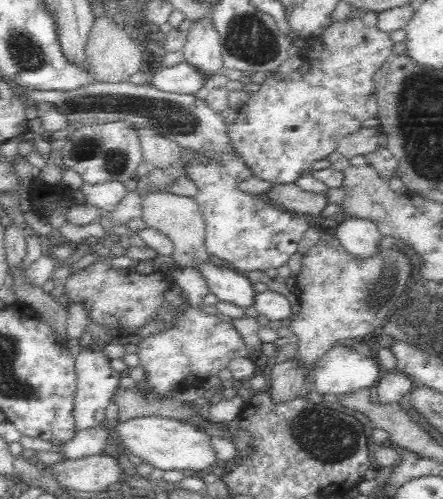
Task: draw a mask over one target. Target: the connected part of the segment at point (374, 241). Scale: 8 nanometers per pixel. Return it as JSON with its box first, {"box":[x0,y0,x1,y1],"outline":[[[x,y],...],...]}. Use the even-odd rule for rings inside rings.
{"box":[335,214,380,256],"outline":[[[344,214],[335,234],[349,252],[359,256],[370,255],[380,247],[380,228],[372,218]]]}

